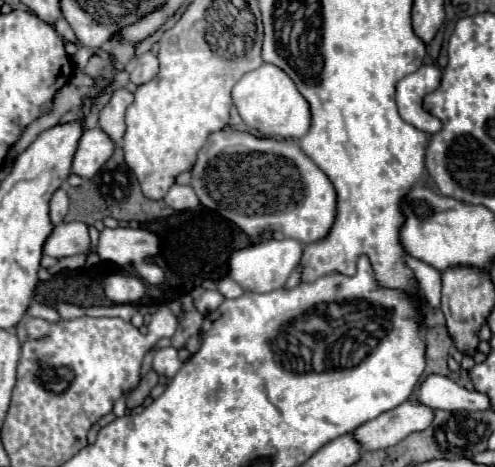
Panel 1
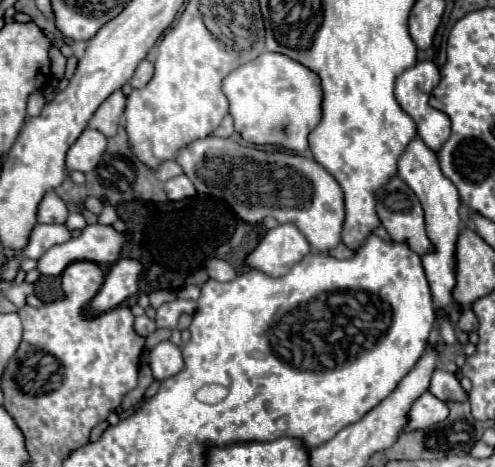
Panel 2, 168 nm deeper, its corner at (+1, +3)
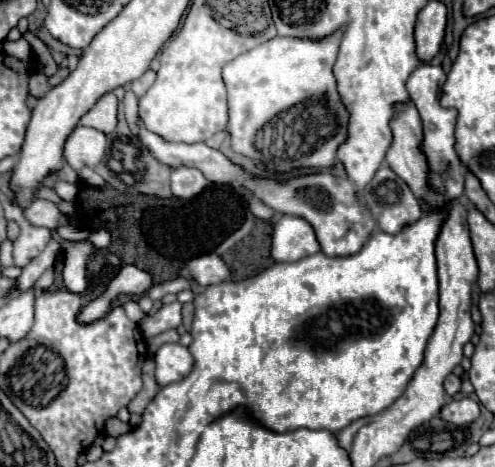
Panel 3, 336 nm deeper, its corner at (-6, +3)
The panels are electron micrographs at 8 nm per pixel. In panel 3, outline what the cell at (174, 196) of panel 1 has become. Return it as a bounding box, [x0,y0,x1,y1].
[171,167,207,199]

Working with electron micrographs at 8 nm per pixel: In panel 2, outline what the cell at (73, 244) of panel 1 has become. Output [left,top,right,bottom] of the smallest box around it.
[22,223,72,259]

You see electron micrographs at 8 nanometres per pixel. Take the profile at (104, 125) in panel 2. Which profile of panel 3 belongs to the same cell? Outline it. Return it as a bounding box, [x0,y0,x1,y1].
[79,93,117,135]

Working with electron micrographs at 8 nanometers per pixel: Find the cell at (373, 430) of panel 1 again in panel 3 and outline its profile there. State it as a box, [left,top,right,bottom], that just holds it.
[441,397,479,425]

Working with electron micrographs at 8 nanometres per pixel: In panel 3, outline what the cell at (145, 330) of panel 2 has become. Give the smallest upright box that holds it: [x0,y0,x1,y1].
[123,301,145,323]

